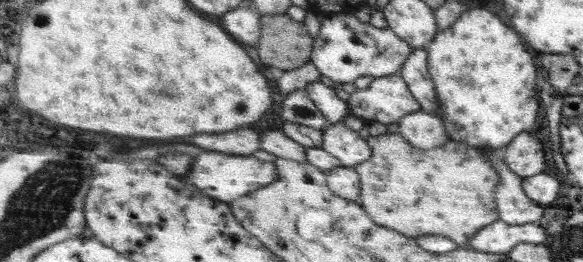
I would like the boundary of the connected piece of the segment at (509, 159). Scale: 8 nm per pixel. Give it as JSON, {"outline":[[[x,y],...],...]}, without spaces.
{"outline":[[[527,132],[517,134],[503,152],[505,166],[519,178],[529,178],[543,172],[543,148]]]}

